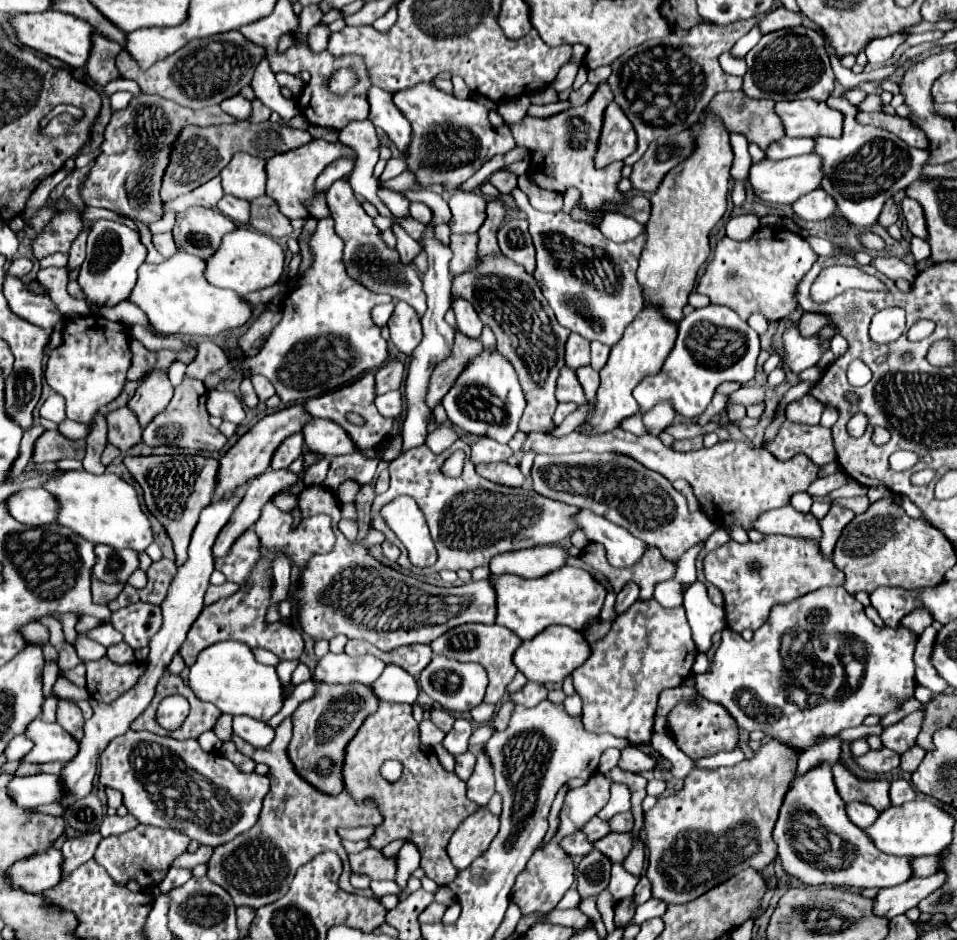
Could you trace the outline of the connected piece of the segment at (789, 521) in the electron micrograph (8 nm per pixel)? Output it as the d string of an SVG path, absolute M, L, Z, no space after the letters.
M784 506L780 510L768 510L768 514L760 516L760 522L756 522L756 530L763 534L784 534L792 538L804 538L804 540L818 540L822 538L822 530L819 520L812 514L796 512L792 506Z

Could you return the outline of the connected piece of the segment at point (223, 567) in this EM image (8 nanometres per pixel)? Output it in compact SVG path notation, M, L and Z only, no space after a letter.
M248 528L230 548L226 556L216 560L216 570L220 570L228 582L244 584L246 576L250 574L252 566L256 564L256 558L260 558L260 540L256 538L256 532Z

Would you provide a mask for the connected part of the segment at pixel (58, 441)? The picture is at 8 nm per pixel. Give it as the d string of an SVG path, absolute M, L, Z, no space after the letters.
M58 430L44 432L34 444L32 462L44 464L44 462L56 462L56 460L62 460L62 458L82 460L84 448L86 448L86 440L74 440L72 442L72 440L64 438Z

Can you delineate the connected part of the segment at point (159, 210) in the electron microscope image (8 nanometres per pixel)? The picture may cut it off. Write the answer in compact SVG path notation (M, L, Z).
M140 94L130 100L124 110L112 112L112 118L104 130L104 142L100 156L86 174L80 194L86 206L106 208L116 214L152 224L164 216L164 204L160 200L160 186L170 162L170 152L186 126L220 126L236 124L238 120L226 114L220 106L206 106L202 110L184 108L172 100Z

